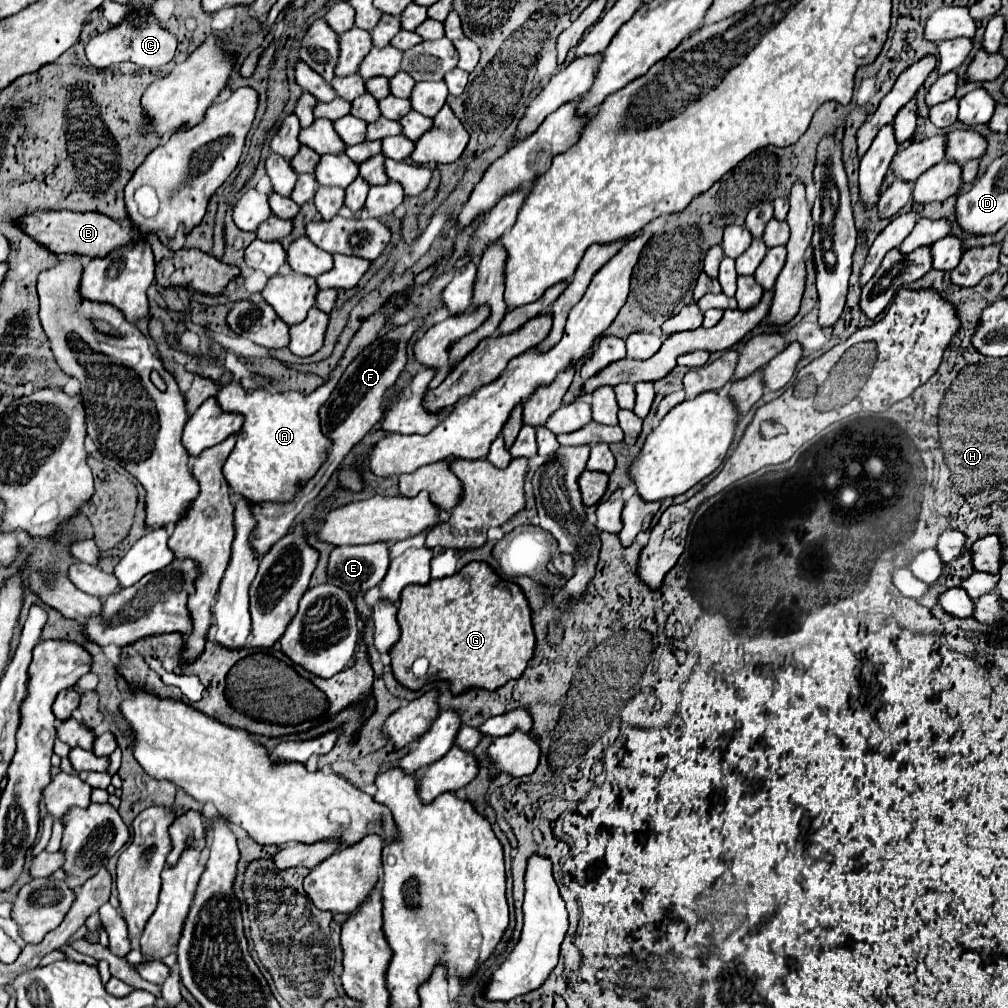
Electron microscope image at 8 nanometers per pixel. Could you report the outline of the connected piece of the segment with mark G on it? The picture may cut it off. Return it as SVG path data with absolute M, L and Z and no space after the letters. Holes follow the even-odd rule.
M474 561L474 563L464 565L458 573L454 573L454 575L450 575L450 577L432 579L432 581L426 583L426 585L410 585L410 587L404 589L404 593L402 593L402 597L400 597L400 607L398 607L400 641L388 651L388 655L390 655L390 667L392 667L392 673L394 673L394 679L396 679L402 687L412 689L412 691L420 689L420 687L422 687L424 683L428 683L428 681L446 681L452 695L460 695L460 693L468 691L470 687L494 691L494 689L506 685L508 681L520 677L520 673L524 673L528 661L532 659L532 653L534 653L534 629L532 629L532 623L530 623L530 615L532 615L532 611L530 611L530 607L528 607L528 603L526 603L526 597L524 597L524 593L520 591L520 587L514 585L514 583L510 583L510 581L500 579L486 563L476 563L476 561ZM418 657L426 657L428 663L430 663L428 673L426 673L426 677L422 677L422 679L418 679L418 677L412 673L412 663L414 663Z

